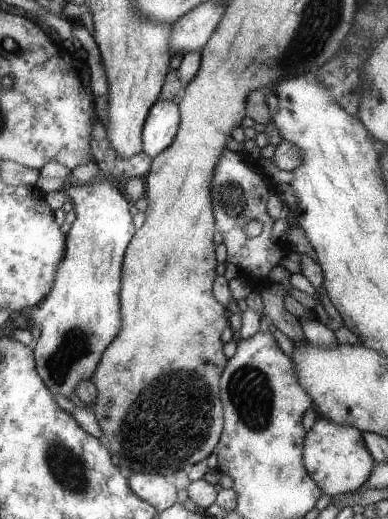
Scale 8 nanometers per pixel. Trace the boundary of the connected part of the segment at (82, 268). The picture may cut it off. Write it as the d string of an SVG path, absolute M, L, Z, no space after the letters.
M100 176L86 186L71 186L66 193L74 205L75 221L67 233L67 250L59 263L54 287L41 303L24 308L32 326L39 327L39 340L35 346L35 360L38 360L39 376L54 394L63 394L75 399L75 389L79 382L91 381L106 348L122 330L122 262L127 247L135 236L131 204L111 182L103 182Z

